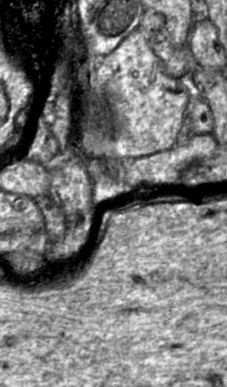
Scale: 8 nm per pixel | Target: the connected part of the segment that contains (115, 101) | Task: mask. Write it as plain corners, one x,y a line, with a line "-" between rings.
139,29
133,30
119,45
104,56
100,61
91,61
91,58
83,57
83,65
88,65
87,86
78,83
71,111
71,135
70,142
77,148
84,159
116,160
122,158
138,158
157,152
168,150
176,145
176,138
186,115
186,108
190,99
190,90
183,84
180,78
169,76
161,60
154,54
147,40

